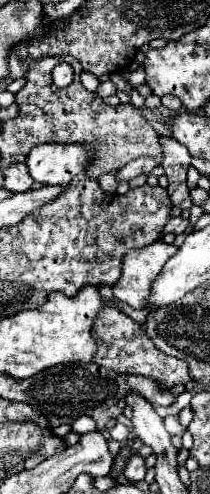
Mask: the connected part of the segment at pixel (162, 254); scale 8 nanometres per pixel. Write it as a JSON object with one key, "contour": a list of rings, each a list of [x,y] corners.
{"contour":[[[155,241],[151,247],[147,245],[141,251],[127,251],[123,257],[123,275],[111,287],[113,295],[133,309],[143,309],[151,295],[153,281],[161,273],[163,265],[175,255],[175,251],[177,245],[165,241]]]}

